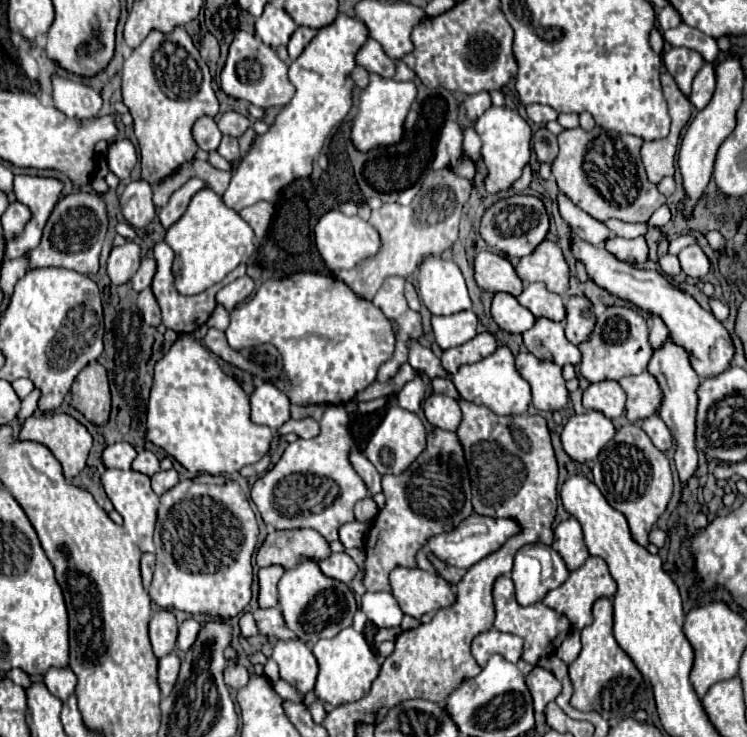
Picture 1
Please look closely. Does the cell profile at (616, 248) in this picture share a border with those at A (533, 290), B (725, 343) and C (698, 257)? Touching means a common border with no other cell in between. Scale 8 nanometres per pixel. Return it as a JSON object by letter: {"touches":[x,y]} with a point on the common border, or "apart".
{"A":"apart","B":{"touches":[617,257]},"C":"apart"}

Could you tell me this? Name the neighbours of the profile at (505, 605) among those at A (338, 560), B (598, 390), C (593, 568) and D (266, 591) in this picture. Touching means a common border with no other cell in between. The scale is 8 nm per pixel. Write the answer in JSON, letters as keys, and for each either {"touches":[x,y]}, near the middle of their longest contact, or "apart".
{"A":"apart","B":"apart","C":{"touches":[558,612]},"D":"apart"}

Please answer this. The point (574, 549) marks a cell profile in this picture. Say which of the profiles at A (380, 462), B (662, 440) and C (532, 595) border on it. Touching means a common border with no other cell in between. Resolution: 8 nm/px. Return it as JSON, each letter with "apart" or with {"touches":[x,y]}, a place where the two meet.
{"A":"apart","B":"apart","C":{"touches":[561,557]}}

